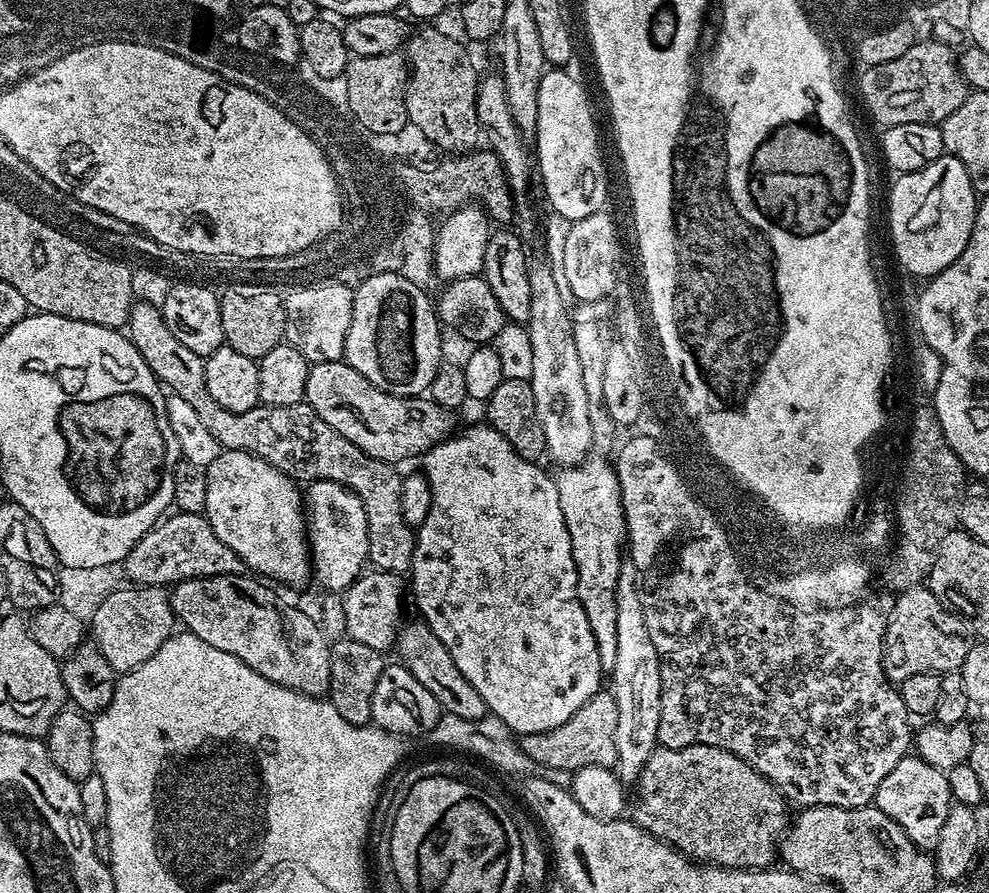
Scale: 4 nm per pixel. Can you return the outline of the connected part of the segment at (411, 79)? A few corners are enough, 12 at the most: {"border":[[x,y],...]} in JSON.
{"border":[[436,26],[406,45],[409,125],[444,154],[482,140],[472,56]]}

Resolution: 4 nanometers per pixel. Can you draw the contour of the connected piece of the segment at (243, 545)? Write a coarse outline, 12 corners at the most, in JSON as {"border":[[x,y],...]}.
{"border":[[249,452],[206,471],[203,515],[245,569],[304,584],[297,481]]}

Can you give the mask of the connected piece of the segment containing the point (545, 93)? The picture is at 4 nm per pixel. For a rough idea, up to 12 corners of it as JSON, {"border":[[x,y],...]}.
{"border":[[568,70],[538,86],[534,160],[570,221],[608,196],[588,92]]}

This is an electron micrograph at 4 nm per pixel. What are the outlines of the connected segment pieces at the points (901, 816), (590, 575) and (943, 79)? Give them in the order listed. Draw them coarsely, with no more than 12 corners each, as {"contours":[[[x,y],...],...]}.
{"contours":[[[904,756],[875,807],[925,850],[954,801],[948,773]],[[616,469],[555,473],[601,669],[618,650],[626,521]],[[920,38],[861,76],[884,128],[939,126],[969,91],[957,53]]]}

